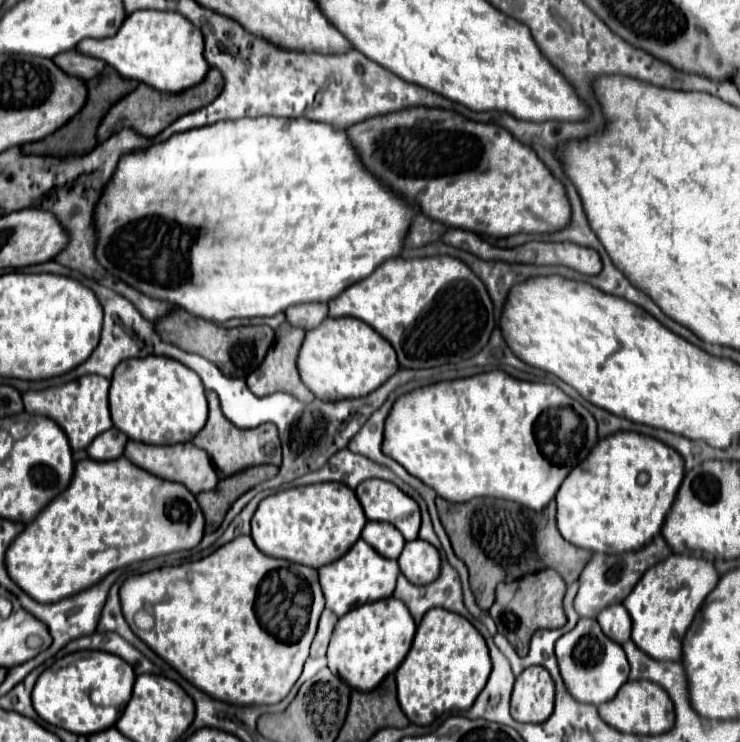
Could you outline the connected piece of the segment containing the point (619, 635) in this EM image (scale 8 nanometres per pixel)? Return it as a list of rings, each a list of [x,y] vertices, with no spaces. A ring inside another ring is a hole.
[[[609,605],[605,607],[599,615],[597,621],[603,629],[603,633],[617,641],[617,643],[625,643],[631,635],[631,617],[627,613],[627,609],[623,605]]]

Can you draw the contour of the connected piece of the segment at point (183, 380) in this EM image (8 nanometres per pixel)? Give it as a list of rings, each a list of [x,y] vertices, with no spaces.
[[[159,355],[127,359],[117,365],[109,387],[109,409],[117,429],[121,429],[129,439],[149,445],[187,443],[207,421],[203,381],[179,361]]]

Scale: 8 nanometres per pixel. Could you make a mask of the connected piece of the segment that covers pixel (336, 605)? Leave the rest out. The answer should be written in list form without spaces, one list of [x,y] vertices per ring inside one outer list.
[[[359,539],[341,559],[319,569],[319,581],[321,581],[325,601],[327,601],[327,609],[331,609],[337,617],[343,617],[347,611],[351,611],[353,607],[359,607],[363,603],[391,597],[397,575],[399,575],[397,561],[381,557],[363,539]]]

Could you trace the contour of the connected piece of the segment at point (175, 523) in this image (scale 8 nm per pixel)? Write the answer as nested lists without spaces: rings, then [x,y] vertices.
[[[125,457],[117,461],[83,459],[75,465],[69,489],[55,497],[11,543],[5,555],[5,567],[9,577],[29,597],[41,603],[53,603],[93,587],[105,575],[125,565],[197,547],[203,539],[203,525],[203,513],[195,495],[185,485],[153,477],[145,469],[131,465],[131,461],[125,461]]]

